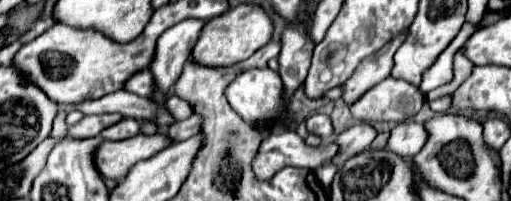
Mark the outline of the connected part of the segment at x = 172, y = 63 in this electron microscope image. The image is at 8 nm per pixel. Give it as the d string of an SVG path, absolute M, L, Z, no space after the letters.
M183 19L181 23L163 31L163 35L157 39L157 53L151 63L151 73L157 85L155 99L159 103L165 99L165 91L169 91L181 75L181 69L189 59L189 51L193 51L193 43L197 43L197 35L205 23L207 21L203 19Z

